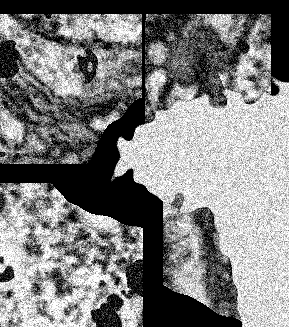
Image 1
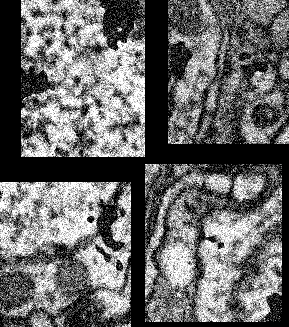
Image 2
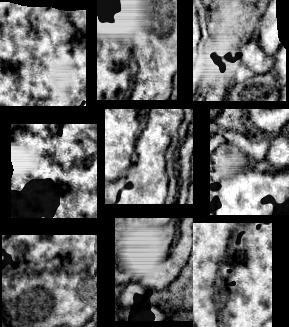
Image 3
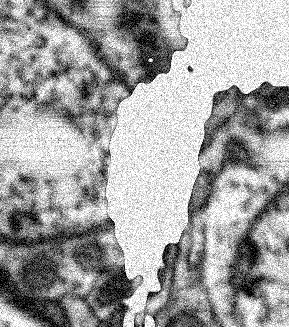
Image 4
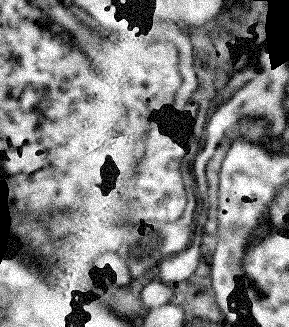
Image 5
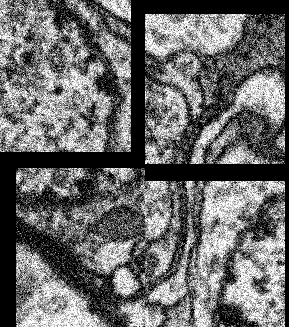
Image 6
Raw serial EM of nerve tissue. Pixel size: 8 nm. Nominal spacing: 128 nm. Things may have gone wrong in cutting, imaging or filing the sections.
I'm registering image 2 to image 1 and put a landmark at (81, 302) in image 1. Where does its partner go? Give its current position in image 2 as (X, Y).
(93, 95)

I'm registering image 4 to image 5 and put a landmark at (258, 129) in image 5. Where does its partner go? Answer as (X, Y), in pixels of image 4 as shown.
(249, 126)

